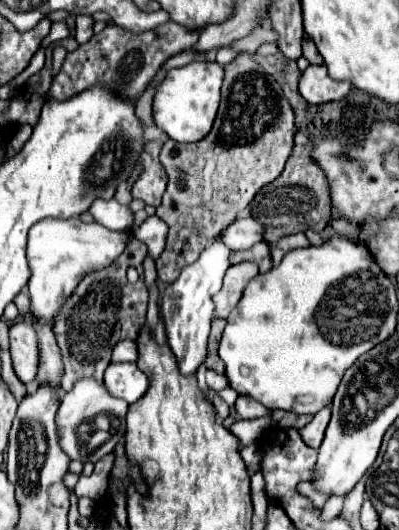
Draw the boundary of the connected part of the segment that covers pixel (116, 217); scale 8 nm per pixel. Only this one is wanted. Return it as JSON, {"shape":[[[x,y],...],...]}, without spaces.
{"shape":[[[115,198],[111,200],[95,200],[93,208],[89,208],[95,222],[109,230],[125,230],[133,224],[133,210],[129,206],[119,204]]]}

